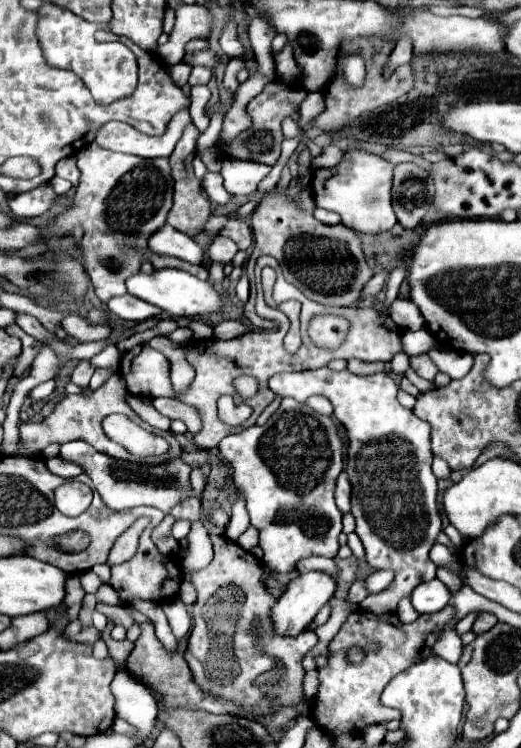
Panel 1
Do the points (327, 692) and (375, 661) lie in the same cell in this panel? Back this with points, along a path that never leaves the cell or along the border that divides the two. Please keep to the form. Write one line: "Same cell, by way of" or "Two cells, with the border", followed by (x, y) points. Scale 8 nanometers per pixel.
Same cell, by way of (331, 693)

